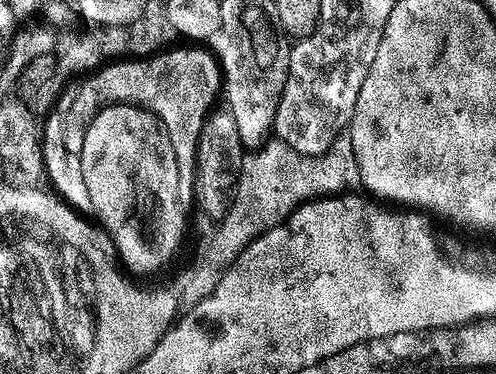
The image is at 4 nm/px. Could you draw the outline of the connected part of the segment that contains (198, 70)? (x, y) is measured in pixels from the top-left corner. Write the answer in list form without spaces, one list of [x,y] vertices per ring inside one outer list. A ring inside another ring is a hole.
[[[185,46],[189,48],[170,47],[156,56],[148,58],[126,58],[116,62],[106,63],[96,69],[92,74],[86,75],[76,85],[77,93],[69,104],[69,109],[64,109],[63,115],[63,143],[69,152],[80,154],[83,150],[83,138],[87,126],[97,115],[112,104],[136,104],[147,112],[152,112],[158,117],[162,128],[165,129],[167,138],[171,142],[171,150],[175,150],[175,166],[179,166],[179,178],[182,185],[192,185],[197,169],[197,147],[199,146],[199,134],[203,130],[203,122],[214,111],[216,100],[223,88],[223,73],[220,63],[212,51],[204,52],[201,46]]]

